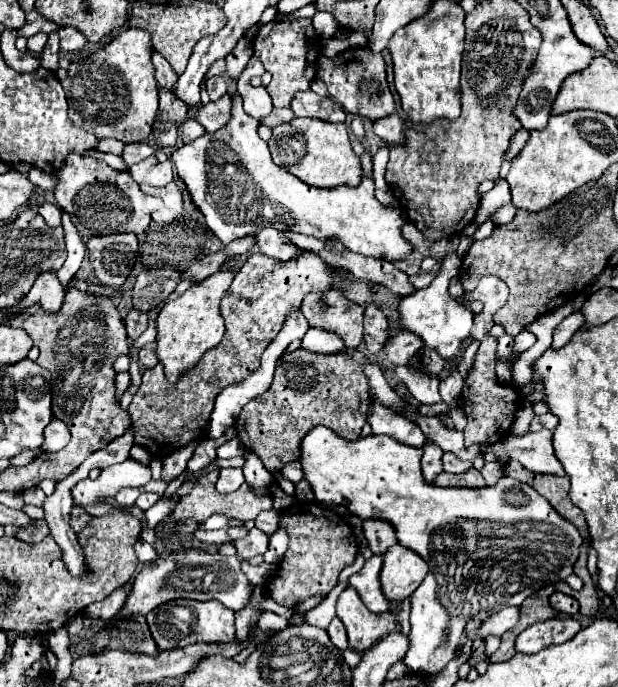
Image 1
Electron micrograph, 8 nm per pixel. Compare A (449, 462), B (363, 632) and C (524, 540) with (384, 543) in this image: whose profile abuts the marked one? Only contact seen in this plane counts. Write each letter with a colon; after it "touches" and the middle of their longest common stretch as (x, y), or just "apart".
A: apart
B: apart
C: touches (386, 522)

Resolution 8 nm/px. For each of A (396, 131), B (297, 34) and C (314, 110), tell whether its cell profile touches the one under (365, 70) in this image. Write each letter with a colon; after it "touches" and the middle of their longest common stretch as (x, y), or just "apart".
A: touches (384, 116)
B: touches (316, 66)
C: touches (338, 103)

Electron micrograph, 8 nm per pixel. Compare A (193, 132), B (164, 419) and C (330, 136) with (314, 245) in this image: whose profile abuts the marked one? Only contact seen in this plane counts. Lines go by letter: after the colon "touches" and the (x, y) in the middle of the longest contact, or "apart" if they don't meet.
A: apart
B: touches (322, 259)
C: apart

